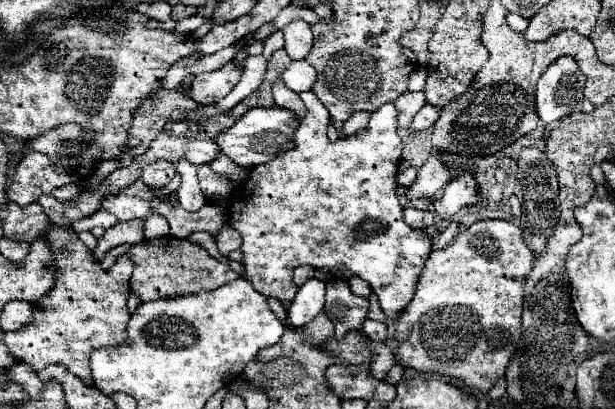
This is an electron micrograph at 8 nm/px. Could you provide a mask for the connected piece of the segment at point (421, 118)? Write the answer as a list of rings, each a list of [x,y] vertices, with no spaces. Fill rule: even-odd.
[[[425,105],[417,115],[415,115],[415,119],[413,119],[413,123],[411,123],[411,127],[415,129],[415,131],[423,131],[423,129],[429,129],[429,127],[433,127],[435,125],[435,121],[439,119],[439,113],[441,113],[441,109],[435,109],[433,105]]]

